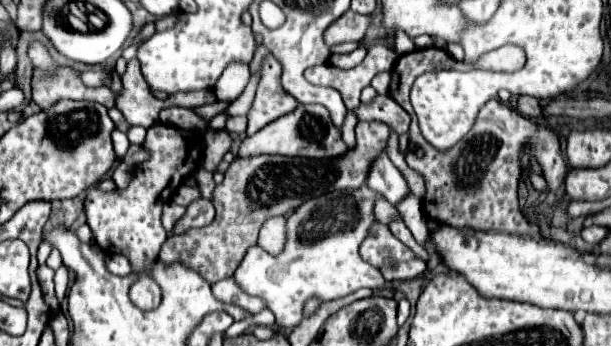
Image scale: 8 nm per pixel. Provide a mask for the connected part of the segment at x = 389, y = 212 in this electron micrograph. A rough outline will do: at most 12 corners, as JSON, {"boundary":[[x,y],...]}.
{"boundary":[[377,198],[377,222],[389,226],[401,220],[395,206],[389,206],[383,198]]}

